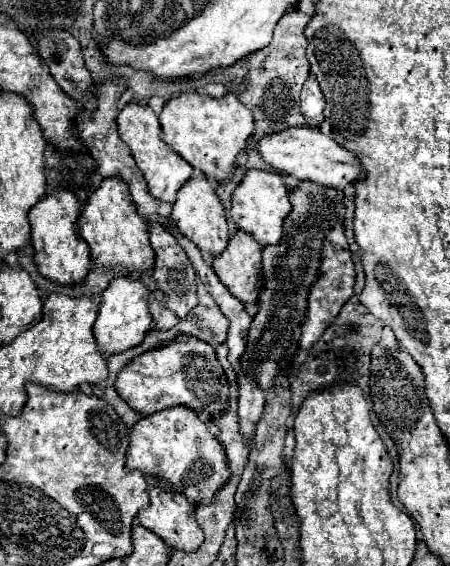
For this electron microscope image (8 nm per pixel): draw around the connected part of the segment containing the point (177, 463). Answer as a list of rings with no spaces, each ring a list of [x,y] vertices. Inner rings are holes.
[[[183,405],[157,411],[137,421],[129,433],[129,449],[125,457],[125,465],[131,471],[139,469],[141,473],[167,479],[191,503],[209,503],[213,493],[231,475],[223,445],[215,439],[207,423],[203,423],[195,411]]]

